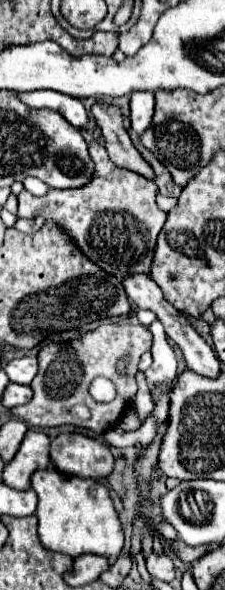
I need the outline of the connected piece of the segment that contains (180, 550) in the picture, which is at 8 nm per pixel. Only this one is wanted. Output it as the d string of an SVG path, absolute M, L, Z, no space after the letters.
M175 540L170 544L170 549L175 552L183 562L195 562L197 558L201 558L207 552L207 546L187 546L181 540Z

